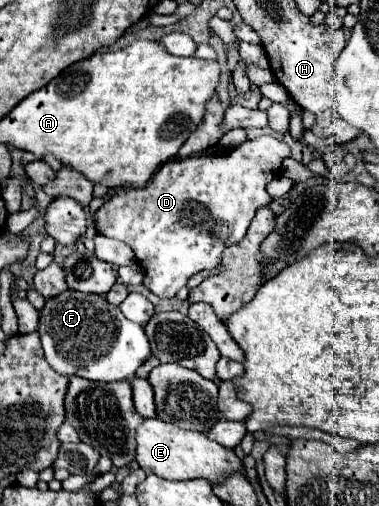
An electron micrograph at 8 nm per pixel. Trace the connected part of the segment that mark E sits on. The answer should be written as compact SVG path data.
M146 418L136 434L136 462L146 474L158 474L166 480L194 480L204 478L212 484L218 484L226 478L226 474L244 472L242 460L234 454L234 450L212 442L202 432L188 432L174 424L166 424L158 418Z

